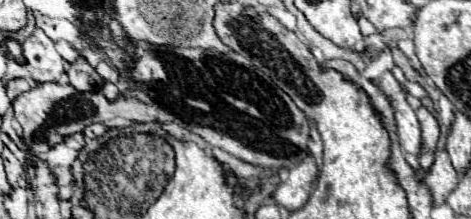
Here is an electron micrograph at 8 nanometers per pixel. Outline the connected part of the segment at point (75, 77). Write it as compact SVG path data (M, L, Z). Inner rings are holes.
M77 59L75 63L71 63L71 67L67 69L67 75L69 75L69 83L81 93L97 91L103 85L103 79L85 59Z

